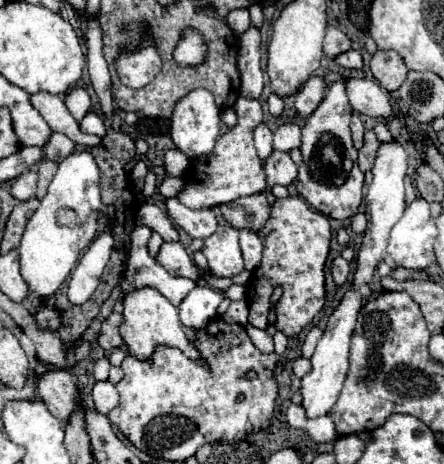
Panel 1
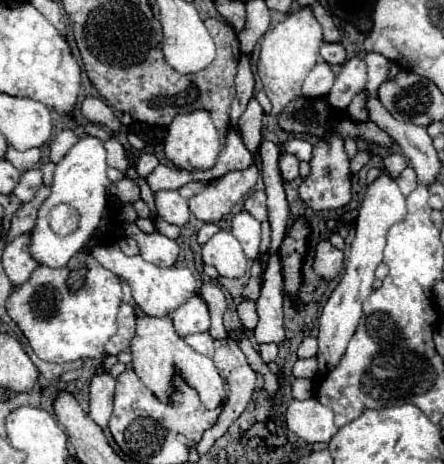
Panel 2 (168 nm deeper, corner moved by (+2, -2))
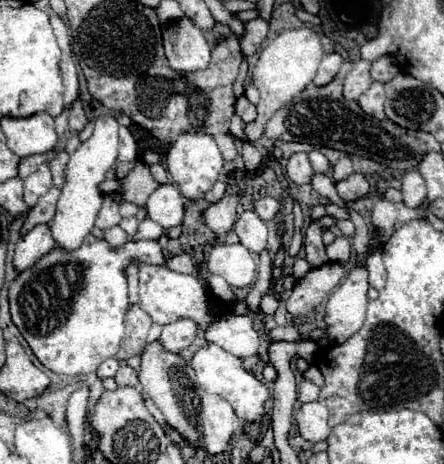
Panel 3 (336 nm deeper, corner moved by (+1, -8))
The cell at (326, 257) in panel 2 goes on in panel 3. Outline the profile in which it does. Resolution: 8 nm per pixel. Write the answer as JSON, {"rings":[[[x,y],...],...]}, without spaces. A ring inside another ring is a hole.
{"rings":[[[323,216],[323,218],[317,218],[317,220],[311,220],[311,224],[307,226],[307,232],[305,232],[305,260],[309,262],[311,268],[317,268],[325,262],[329,262],[327,254],[325,254],[325,246],[321,242],[321,236],[323,232],[333,224],[335,220],[331,216]]]}

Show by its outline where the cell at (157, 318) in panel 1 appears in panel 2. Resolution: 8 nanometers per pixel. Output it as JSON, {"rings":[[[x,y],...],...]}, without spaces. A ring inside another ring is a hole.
{"rings":[[[140,314],[138,322],[136,322],[136,334],[132,338],[132,368],[134,372],[140,376],[140,380],[162,400],[166,402],[170,398],[172,392],[172,378],[174,378],[174,370],[178,368],[178,372],[182,374],[182,378],[186,380],[186,384],[190,384],[192,388],[198,390],[200,400],[206,408],[216,408],[220,402],[226,400],[226,390],[224,390],[224,380],[220,378],[212,358],[198,354],[192,346],[188,346],[174,330],[174,324],[170,322],[170,316],[146,316]]]}

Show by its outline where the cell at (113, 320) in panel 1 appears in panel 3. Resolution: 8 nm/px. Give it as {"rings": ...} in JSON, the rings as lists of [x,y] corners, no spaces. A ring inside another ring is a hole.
{"rings":[[[133,304],[133,306],[129,306],[129,310],[125,314],[125,326],[127,326],[127,334],[115,356],[117,360],[127,360],[127,358],[143,352],[143,348],[147,346],[151,318],[139,308],[139,304]]]}

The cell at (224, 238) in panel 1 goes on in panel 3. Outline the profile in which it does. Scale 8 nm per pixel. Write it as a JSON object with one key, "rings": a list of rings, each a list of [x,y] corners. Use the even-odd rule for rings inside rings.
{"rings":[[[241,244],[213,246],[207,256],[207,270],[211,274],[223,276],[233,288],[251,286],[257,276],[257,264],[253,260],[253,254]]]}

